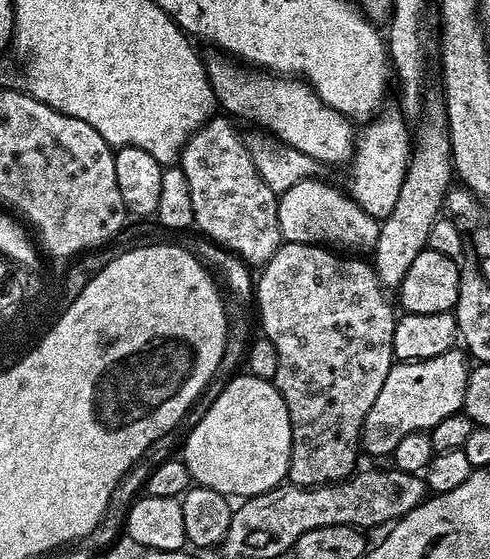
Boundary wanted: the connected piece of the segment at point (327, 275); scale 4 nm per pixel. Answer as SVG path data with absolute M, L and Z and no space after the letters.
M282 241L275 256L271 256L271 260L260 267L259 277L255 282L255 302L259 307L259 330L264 337L271 340L271 344L275 344L275 353L279 356L279 368L271 381L283 396L291 420L291 460L288 481L294 486L328 486L335 482L344 482L358 469L357 454L359 455L361 444L361 429L367 420L367 412L371 404L375 404L375 396L379 396L379 388L383 388L383 380L387 380L387 372L393 367L395 361L393 333L397 318L385 294L388 294L386 287L382 286L377 273L364 257L346 256L336 249L312 246L306 242Z

